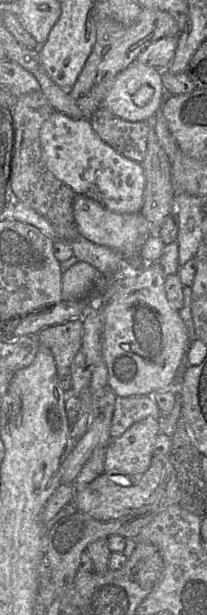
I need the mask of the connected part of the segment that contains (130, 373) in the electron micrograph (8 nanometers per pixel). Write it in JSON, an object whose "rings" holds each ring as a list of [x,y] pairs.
{"rings":[[[159,262],[147,263],[138,272],[112,281],[121,281],[122,288],[102,307],[102,352],[109,385],[118,397],[170,390],[191,339],[178,311],[166,297],[162,266]]]}

